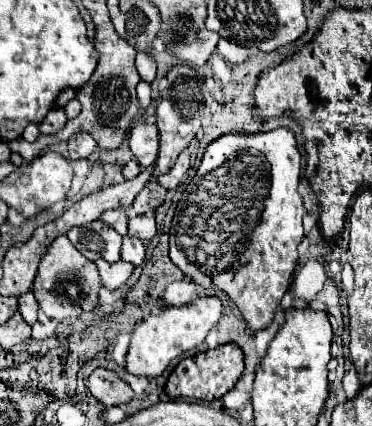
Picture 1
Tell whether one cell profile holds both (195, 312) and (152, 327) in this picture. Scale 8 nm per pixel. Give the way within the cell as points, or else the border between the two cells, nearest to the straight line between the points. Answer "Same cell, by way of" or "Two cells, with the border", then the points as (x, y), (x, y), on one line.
Same cell, by way of (152, 325)

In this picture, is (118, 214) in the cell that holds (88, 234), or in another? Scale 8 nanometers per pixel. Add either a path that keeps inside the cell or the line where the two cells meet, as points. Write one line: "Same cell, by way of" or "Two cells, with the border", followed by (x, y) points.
Two cells, with the border (99, 220), (106, 222), (108, 225), (111, 225), (120, 235), (123, 236)

